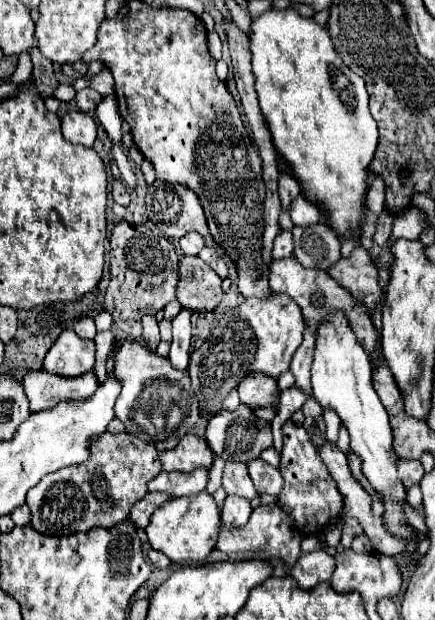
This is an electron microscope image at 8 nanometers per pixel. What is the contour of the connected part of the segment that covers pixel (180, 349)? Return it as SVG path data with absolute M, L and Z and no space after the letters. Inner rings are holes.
M182 308L180 314L174 318L174 338L170 346L170 362L176 370L186 370L190 358L190 344L192 344L192 328L190 328L192 310Z

